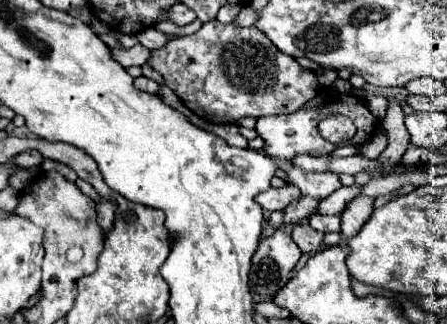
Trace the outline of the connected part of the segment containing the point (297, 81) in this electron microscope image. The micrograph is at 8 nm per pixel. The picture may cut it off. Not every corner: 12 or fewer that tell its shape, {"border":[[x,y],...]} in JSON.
{"border":[[203,23],[147,65],[211,123],[295,113],[319,79],[257,27]]}

